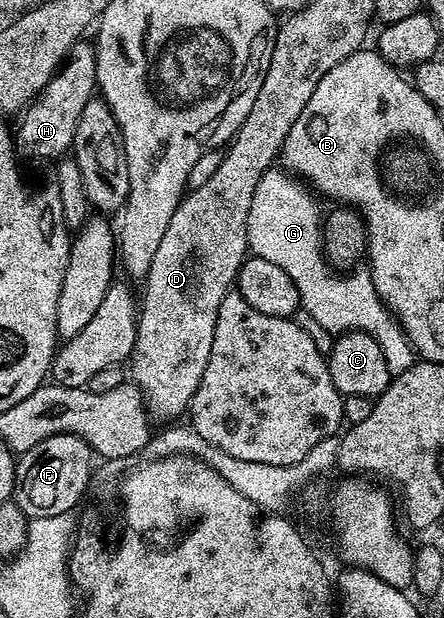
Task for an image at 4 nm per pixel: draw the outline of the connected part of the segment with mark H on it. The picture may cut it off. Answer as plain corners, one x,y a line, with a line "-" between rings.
83,40
71,48
53,80
26,107
21,115
22,127
16,130
17,145
23,151
26,149
34,158
57,160
69,155
74,144
80,112
84,112
84,104
88,104
88,100
95,97
97,90
96,46
93,41

